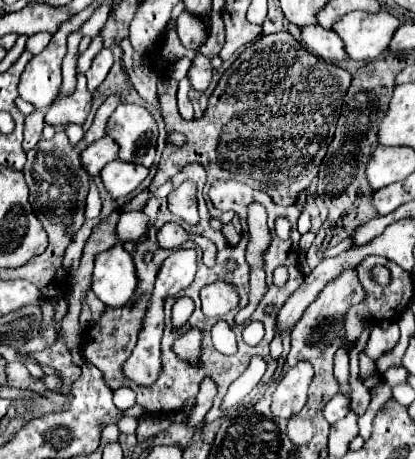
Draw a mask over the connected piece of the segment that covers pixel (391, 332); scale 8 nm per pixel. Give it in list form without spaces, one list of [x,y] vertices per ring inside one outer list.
[[[395,321],[375,323],[363,353],[371,359],[379,359],[383,353],[393,349],[397,345],[397,341],[399,341],[399,327],[397,327]]]

